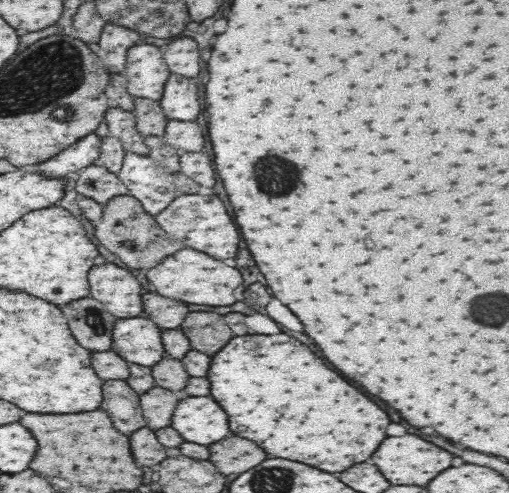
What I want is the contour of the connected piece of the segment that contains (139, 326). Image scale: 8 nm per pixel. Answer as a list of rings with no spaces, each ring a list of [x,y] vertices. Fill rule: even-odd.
[[[122,318],[114,326],[112,348],[128,362],[154,366],[164,358],[160,328],[146,318]]]

